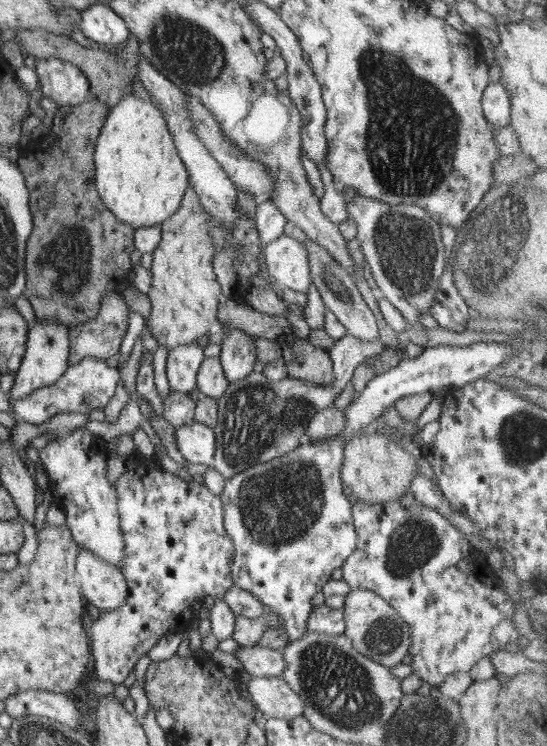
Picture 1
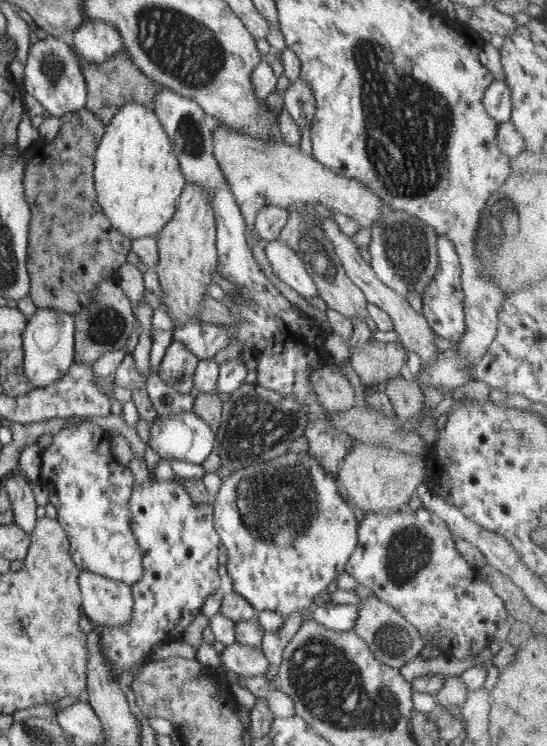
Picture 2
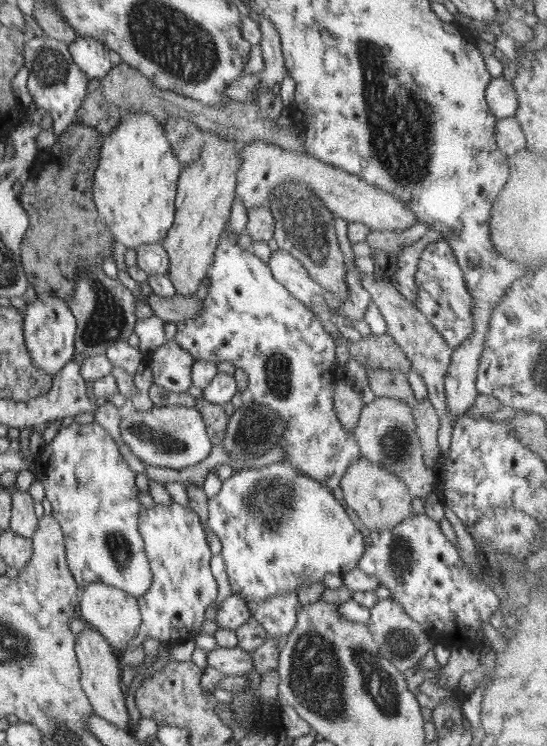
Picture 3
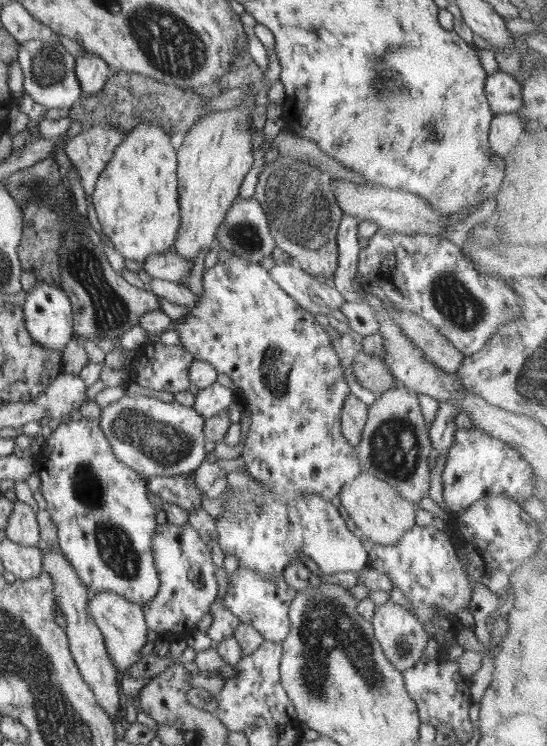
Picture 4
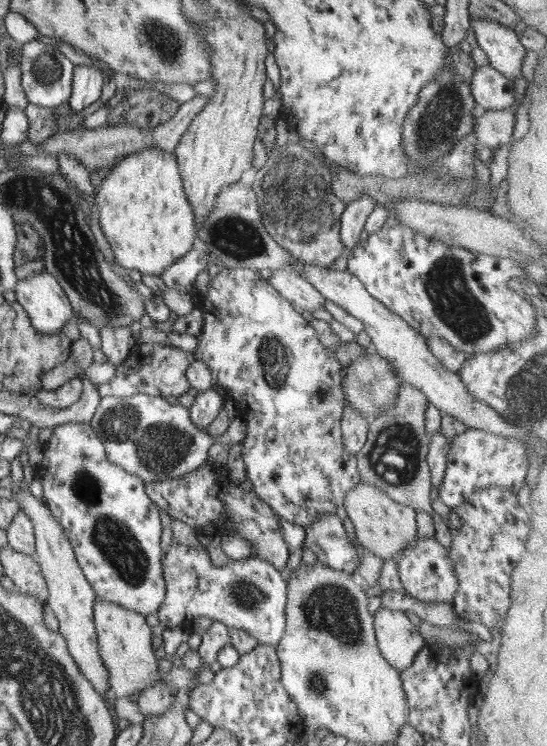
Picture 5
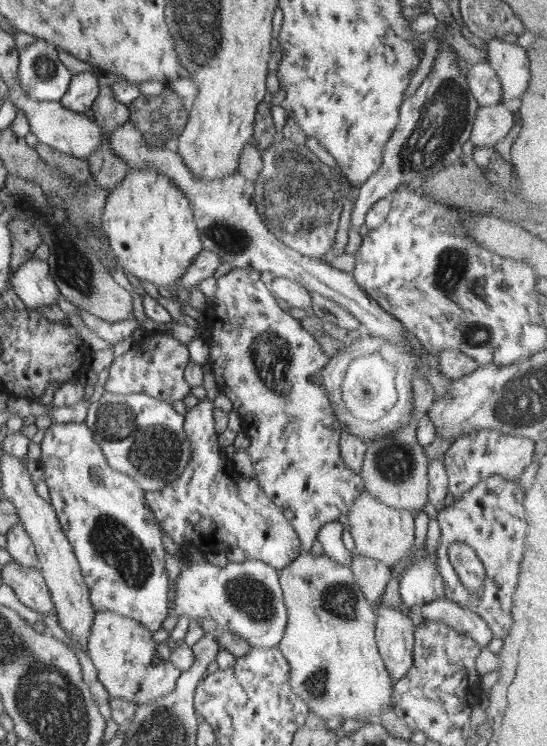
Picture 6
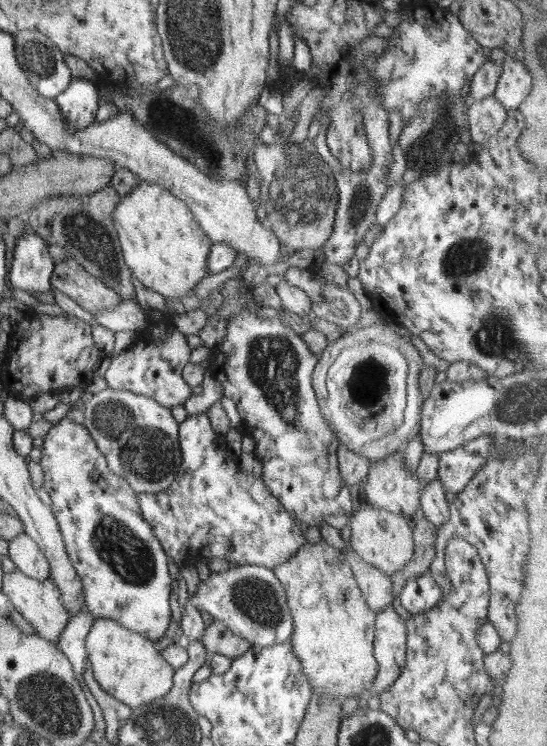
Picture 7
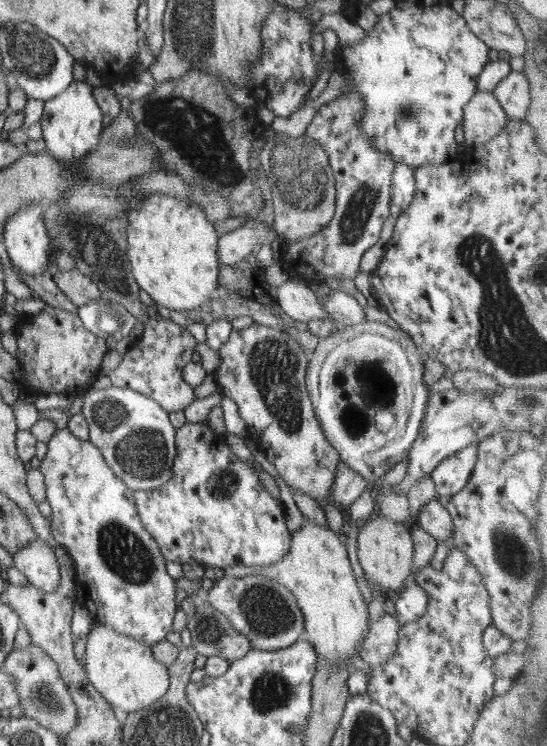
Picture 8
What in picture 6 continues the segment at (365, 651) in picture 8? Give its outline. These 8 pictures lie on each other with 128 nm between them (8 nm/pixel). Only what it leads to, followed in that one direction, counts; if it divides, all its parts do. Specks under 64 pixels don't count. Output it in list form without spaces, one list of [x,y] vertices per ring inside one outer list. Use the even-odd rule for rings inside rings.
[[[380,604],[376,615],[376,644],[384,666],[395,683],[404,678],[413,666],[416,626],[403,608]]]

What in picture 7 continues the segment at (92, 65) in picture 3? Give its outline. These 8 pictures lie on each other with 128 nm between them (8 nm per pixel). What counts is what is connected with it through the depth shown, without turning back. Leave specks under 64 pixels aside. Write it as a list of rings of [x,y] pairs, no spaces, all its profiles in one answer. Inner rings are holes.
[[[73,79],[55,98],[64,118],[77,129],[94,123],[98,112],[99,91],[95,81]]]

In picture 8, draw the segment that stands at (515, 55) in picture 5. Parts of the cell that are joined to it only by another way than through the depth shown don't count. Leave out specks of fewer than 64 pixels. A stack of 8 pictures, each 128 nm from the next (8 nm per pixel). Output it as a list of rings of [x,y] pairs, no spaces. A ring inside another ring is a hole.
[[[510,71],[491,92],[510,119],[524,119],[530,104],[528,77],[519,71]]]

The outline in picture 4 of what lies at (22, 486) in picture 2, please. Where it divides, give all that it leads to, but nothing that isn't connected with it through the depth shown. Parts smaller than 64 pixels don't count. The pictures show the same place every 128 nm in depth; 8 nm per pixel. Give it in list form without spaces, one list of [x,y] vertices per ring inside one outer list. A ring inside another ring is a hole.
[[[16,499],[13,511],[5,528],[6,538],[19,545],[37,546],[40,538],[37,514],[30,505]]]

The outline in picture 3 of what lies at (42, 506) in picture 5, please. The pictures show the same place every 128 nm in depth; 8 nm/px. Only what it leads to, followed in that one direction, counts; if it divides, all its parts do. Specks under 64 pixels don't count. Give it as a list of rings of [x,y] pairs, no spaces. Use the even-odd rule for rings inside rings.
[[[88,623],[79,627],[75,633],[75,654],[81,670],[81,686],[94,713],[120,729],[130,730],[129,712],[125,702],[126,683],[118,668],[119,656],[108,640]]]

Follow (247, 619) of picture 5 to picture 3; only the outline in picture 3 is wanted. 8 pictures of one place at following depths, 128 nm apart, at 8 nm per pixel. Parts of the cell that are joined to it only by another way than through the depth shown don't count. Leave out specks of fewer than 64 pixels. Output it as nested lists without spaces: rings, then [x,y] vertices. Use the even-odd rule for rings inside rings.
[[[172,499],[170,504],[155,503],[154,506],[143,507],[139,514],[138,528],[145,544],[145,553],[153,577],[148,590],[137,598],[142,622],[129,645],[140,646],[147,638],[170,641],[187,637],[205,620],[204,611],[215,601],[218,590],[216,578],[210,571],[212,552],[200,516],[191,507],[182,506]],[[285,592],[264,602],[247,600],[249,611],[265,628],[268,638],[285,638],[296,626],[299,602],[296,592]]]

